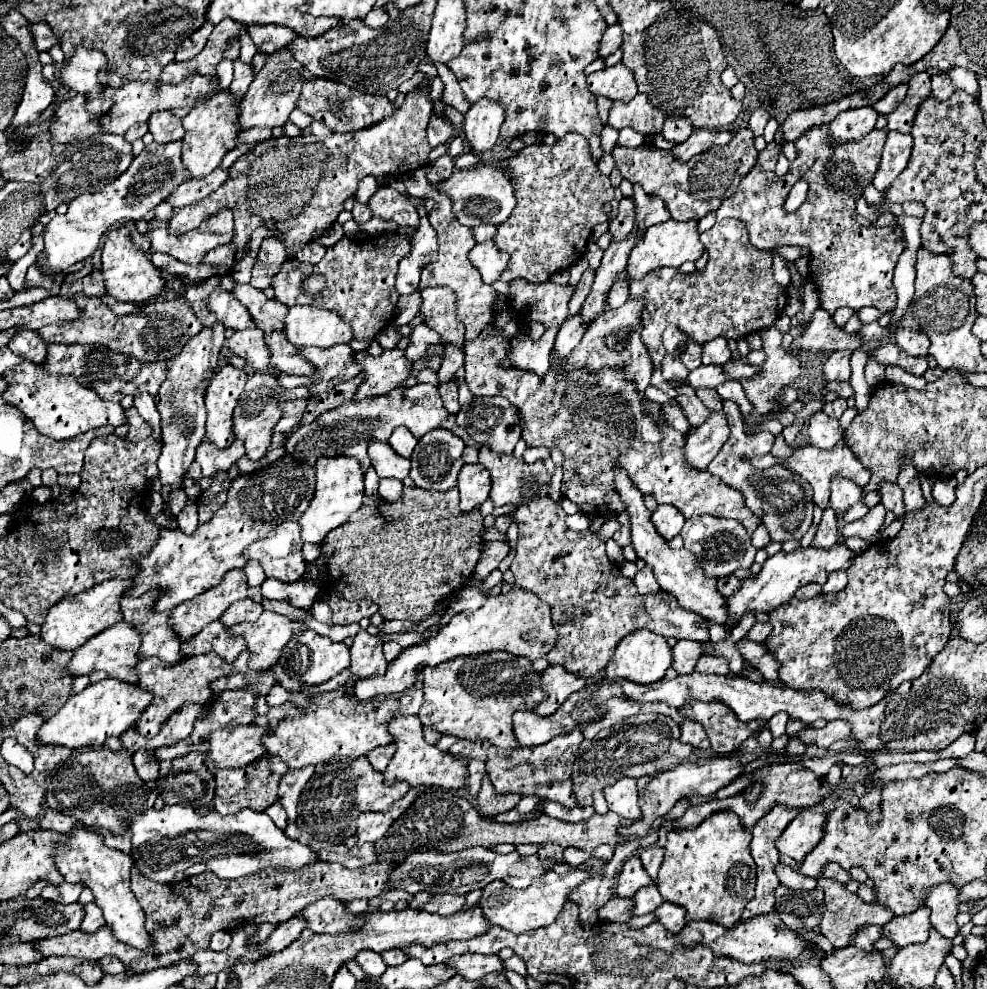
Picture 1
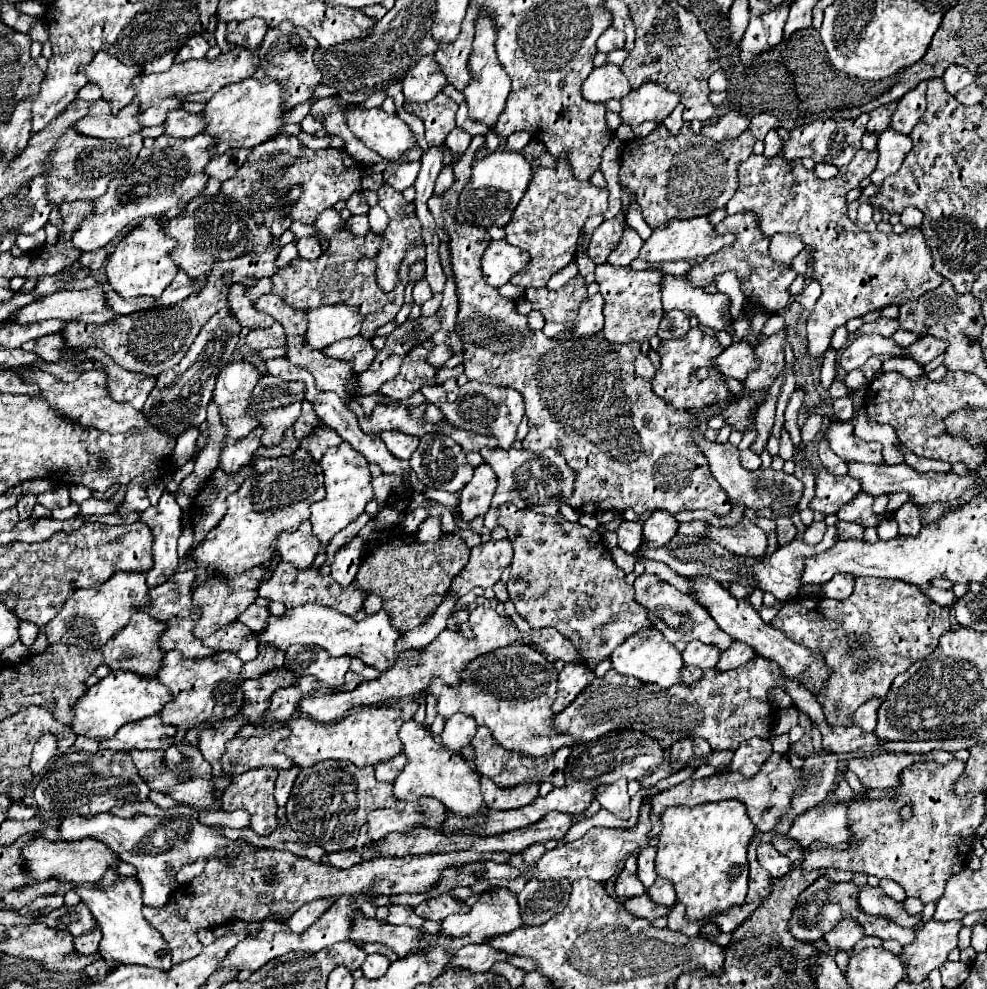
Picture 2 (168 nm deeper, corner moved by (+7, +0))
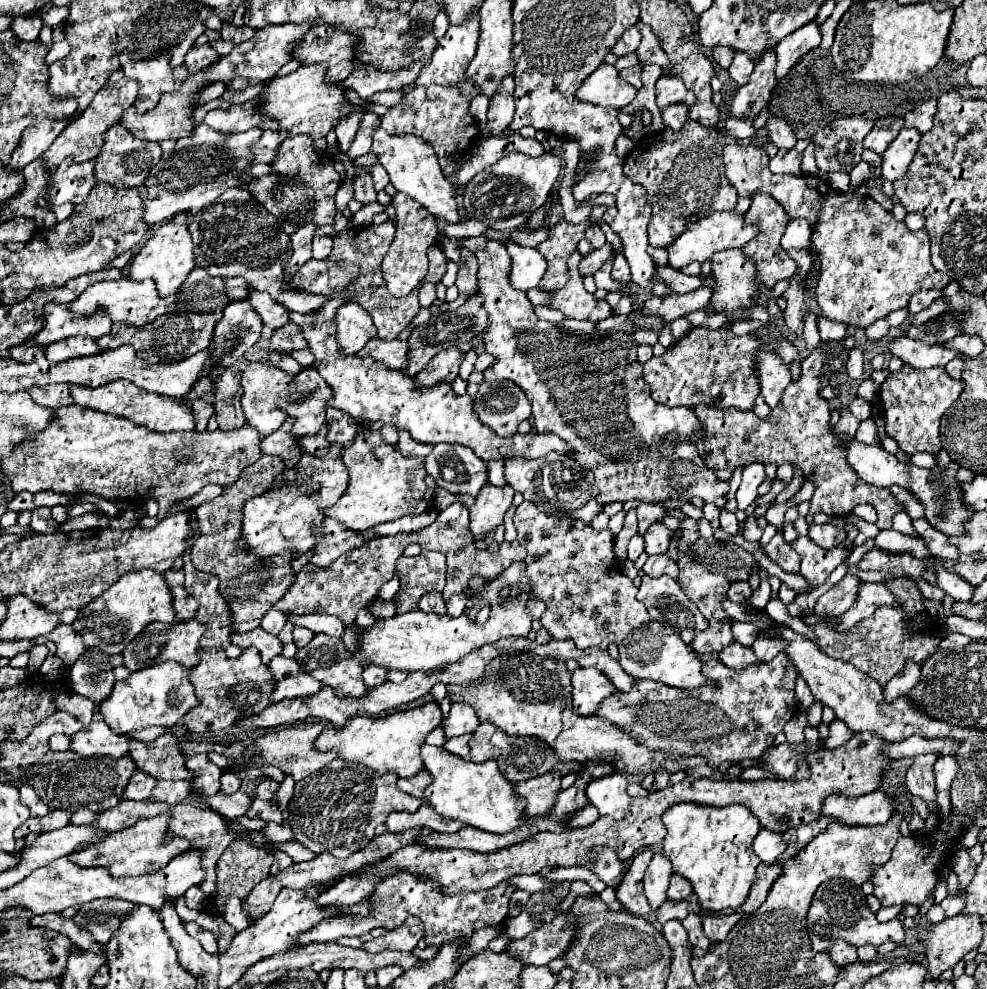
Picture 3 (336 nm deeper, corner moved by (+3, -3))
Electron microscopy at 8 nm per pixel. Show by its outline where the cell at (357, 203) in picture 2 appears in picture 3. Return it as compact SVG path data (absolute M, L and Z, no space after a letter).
M363 166L363 170L359 170L359 174L357 174L353 186L355 186L355 198L357 198L359 202L363 202L363 204L375 202L377 192L375 192L375 188L373 188L373 178L371 178L371 174L367 172L367 166Z

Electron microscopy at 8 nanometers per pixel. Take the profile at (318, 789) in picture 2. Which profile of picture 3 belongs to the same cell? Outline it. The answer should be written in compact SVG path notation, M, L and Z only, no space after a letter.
M345 760L329 762L323 770L319 770L319 774L311 774L295 782L295 794L289 802L289 818L287 818L289 826L293 828L295 840L315 854L329 852L337 858L347 858L351 852L363 850L373 840L375 828L379 824L385 824L391 812L415 812L423 804L419 802L419 798L411 798L409 794L401 792L397 788L397 780L399 780L397 774L379 776L375 774L375 770L369 770L367 766L357 762L345 762Z

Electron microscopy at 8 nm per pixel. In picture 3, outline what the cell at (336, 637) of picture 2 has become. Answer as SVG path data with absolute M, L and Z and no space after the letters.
M515 562L511 564L507 570L503 570L497 578L493 578L491 582L485 582L485 588L483 590L471 590L469 586L463 590L463 594L467 598L477 598L477 600L487 600L487 604L491 606L491 614L489 614L489 620L485 624L477 624L471 616L463 614L463 616L439 616L439 614L425 614L421 610L413 610L413 612L407 612L407 614L397 614L393 618L379 618L375 622L373 628L367 628L365 634L361 636L361 646L355 644L355 630L357 626L353 628L345 628L345 634L343 634L343 642L345 646L349 648L349 652L355 656L355 660L363 662L365 666L369 664L381 664L381 666L387 666L391 670L405 670L405 672L415 672L415 670L435 670L447 662L457 662L459 658L463 658L465 654L469 654L473 648L479 648L483 644L493 644L497 642L499 638L507 638L507 636L527 636L529 630L531 630L531 614L527 610L527 602L533 600L531 596L531 582L529 578L525 576L525 562Z

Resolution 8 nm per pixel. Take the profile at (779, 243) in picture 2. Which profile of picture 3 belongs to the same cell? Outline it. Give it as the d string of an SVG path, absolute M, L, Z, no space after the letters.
M795 218L787 224L787 230L781 238L781 246L783 250L789 250L789 248L797 248L797 250L803 250L811 244L811 224L803 218Z

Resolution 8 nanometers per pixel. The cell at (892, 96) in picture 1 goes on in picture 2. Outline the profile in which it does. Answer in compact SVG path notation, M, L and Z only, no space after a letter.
M893 101L893 103L887 103L887 105L881 105L881 107L873 109L873 111L869 113L871 119L869 119L869 123L867 123L867 129L869 129L869 131L877 131L877 133L885 131L887 125L889 125L891 115L893 115L893 111L895 111L895 107L897 107L897 103Z

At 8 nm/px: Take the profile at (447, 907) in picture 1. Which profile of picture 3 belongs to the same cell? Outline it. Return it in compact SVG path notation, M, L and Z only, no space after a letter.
M407 918L407 922L399 928L387 930L383 936L363 942L361 948L369 952L383 952L383 950L413 950L417 946L415 936L423 938L423 924L419 918Z

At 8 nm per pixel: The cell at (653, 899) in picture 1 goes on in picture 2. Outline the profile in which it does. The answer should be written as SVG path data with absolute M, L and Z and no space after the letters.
M657 879L649 889L647 889L647 895L653 903L657 905L665 905L665 907L673 907L675 905L675 889L671 887L671 883L663 881L663 879Z

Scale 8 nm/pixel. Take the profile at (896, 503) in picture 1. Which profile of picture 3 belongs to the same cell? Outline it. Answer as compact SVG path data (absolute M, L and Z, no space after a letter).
M925 518L913 520L913 526L919 532L919 536L923 538L923 542L927 544L927 548L931 550L931 554L935 554L937 558L947 558L951 562L957 562L957 558L959 558L957 546L953 546L945 534L935 530Z

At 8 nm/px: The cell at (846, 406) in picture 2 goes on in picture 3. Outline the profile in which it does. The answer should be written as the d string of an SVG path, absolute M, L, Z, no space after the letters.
M855 398L855 400L849 404L849 410L851 410L853 416L859 418L859 420L871 418L871 404L869 404L867 400L863 400L863 398Z

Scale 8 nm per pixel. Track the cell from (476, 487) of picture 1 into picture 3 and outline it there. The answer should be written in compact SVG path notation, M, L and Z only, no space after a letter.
M507 484L503 488L497 486L483 486L475 504L469 508L471 512L471 534L475 540L485 540L489 532L493 532L499 524L503 524L503 516L513 502L515 490Z

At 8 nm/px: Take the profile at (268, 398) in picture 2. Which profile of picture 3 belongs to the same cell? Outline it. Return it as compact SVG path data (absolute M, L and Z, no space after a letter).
M305 368L287 388L289 394L279 400L279 406L283 406L287 414L295 418L293 434L299 438L317 434L323 424L327 424L325 408L333 396L331 386L319 376L315 368Z

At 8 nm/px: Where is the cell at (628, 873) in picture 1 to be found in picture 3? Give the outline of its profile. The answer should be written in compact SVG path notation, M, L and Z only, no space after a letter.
M643 850L635 854L629 870L625 872L621 884L617 886L617 900L625 906L625 910L629 910L635 916L645 916L651 912L649 902L643 894L643 884L641 884L645 868L651 862L651 858L653 858L651 850Z

